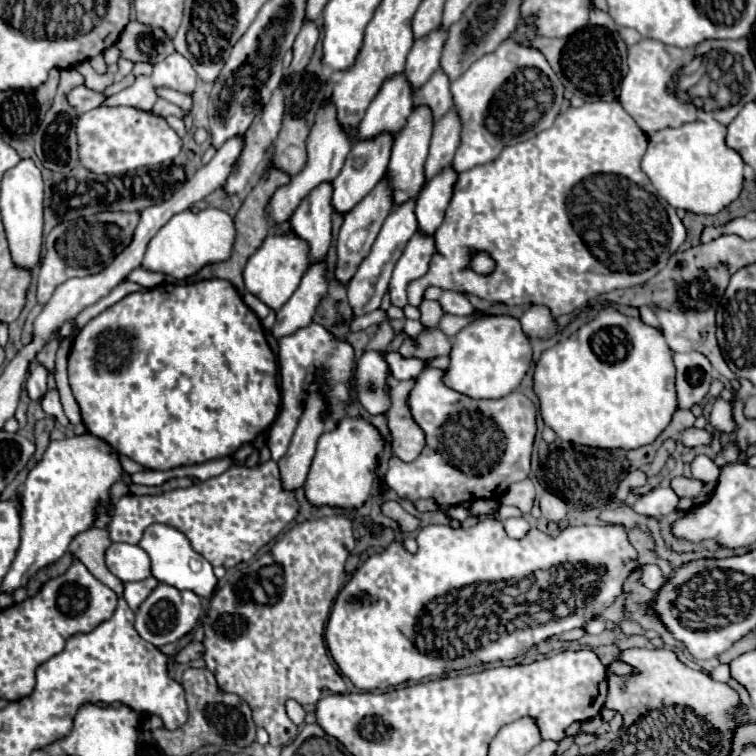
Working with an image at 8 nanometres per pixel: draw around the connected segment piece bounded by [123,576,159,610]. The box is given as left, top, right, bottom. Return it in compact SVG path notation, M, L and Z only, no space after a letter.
M149 576L147 580L141 580L141 582L129 582L125 584L125 592L123 592L123 598L127 600L129 608L131 610L137 610L141 606L141 602L151 594L151 590L159 584L157 578Z

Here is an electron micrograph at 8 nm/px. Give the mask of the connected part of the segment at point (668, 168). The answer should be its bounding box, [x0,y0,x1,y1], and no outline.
[641,120,743,214]

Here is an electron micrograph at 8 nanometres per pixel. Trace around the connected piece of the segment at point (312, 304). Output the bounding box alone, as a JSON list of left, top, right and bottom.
[271,260,329,338]

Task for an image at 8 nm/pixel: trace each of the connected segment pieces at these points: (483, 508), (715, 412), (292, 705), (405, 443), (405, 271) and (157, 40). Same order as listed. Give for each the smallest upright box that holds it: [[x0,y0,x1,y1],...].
[[471,500,497,516],[709,396,737,432],[287,700,305,724],[387,378,425,462],[389,232,435,306],[115,20,175,64]]

